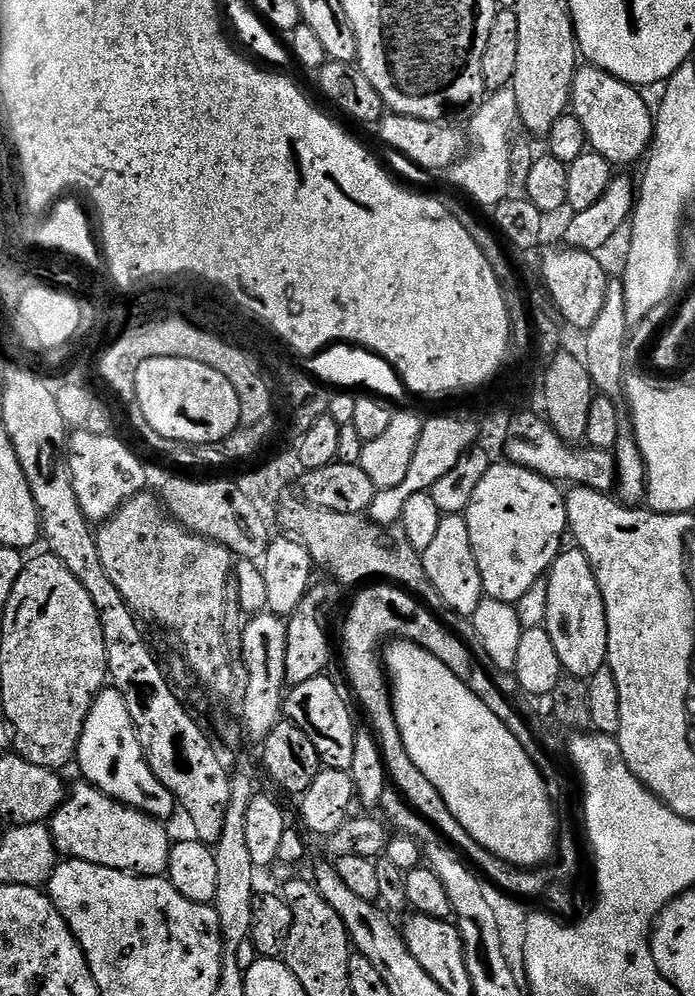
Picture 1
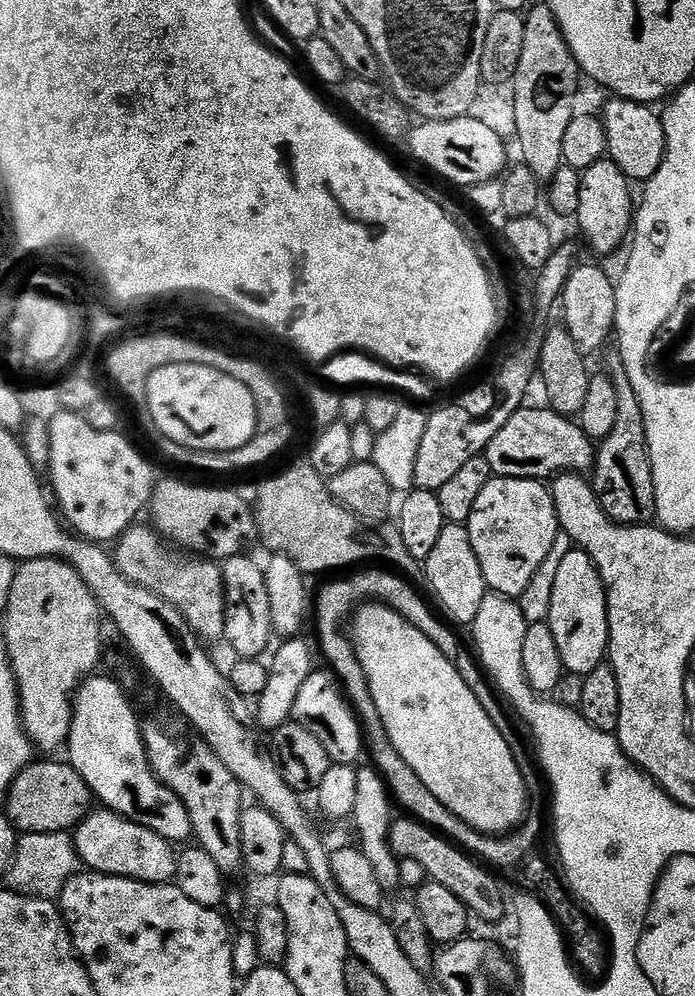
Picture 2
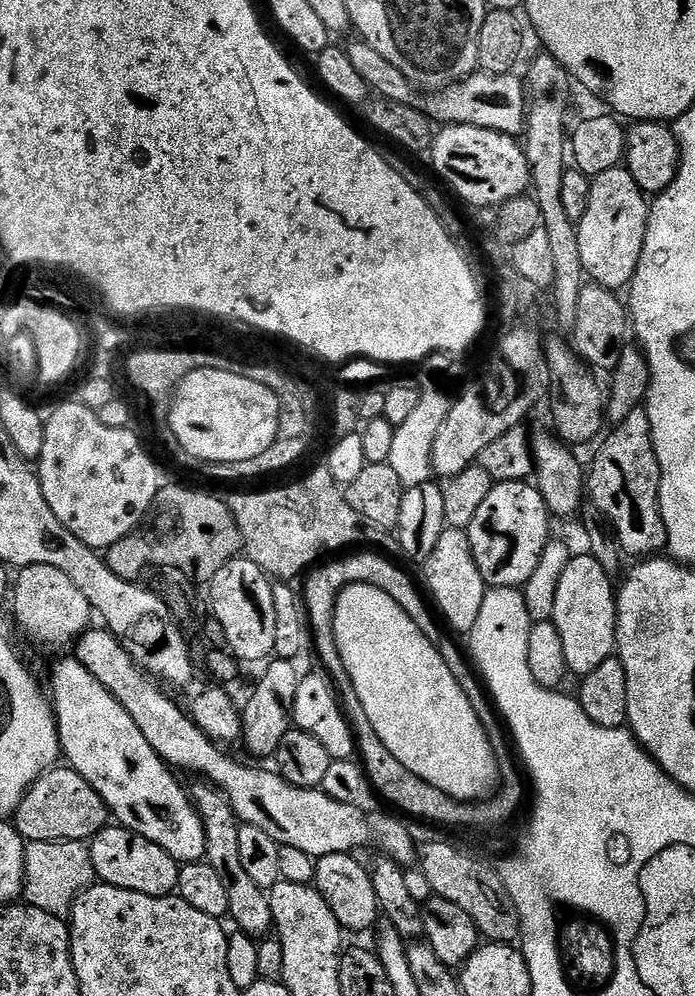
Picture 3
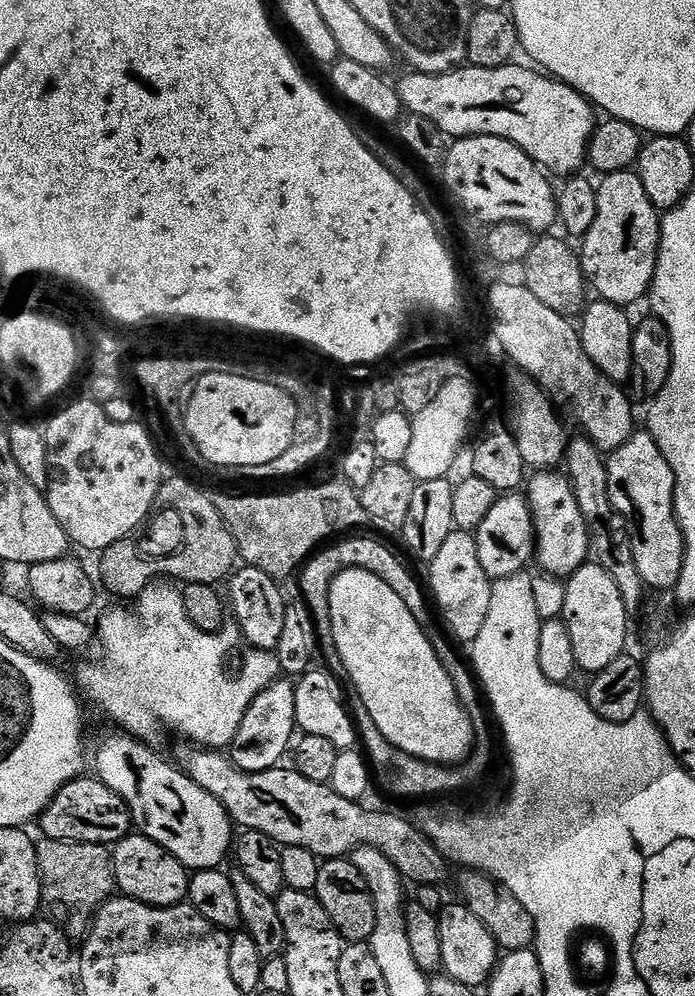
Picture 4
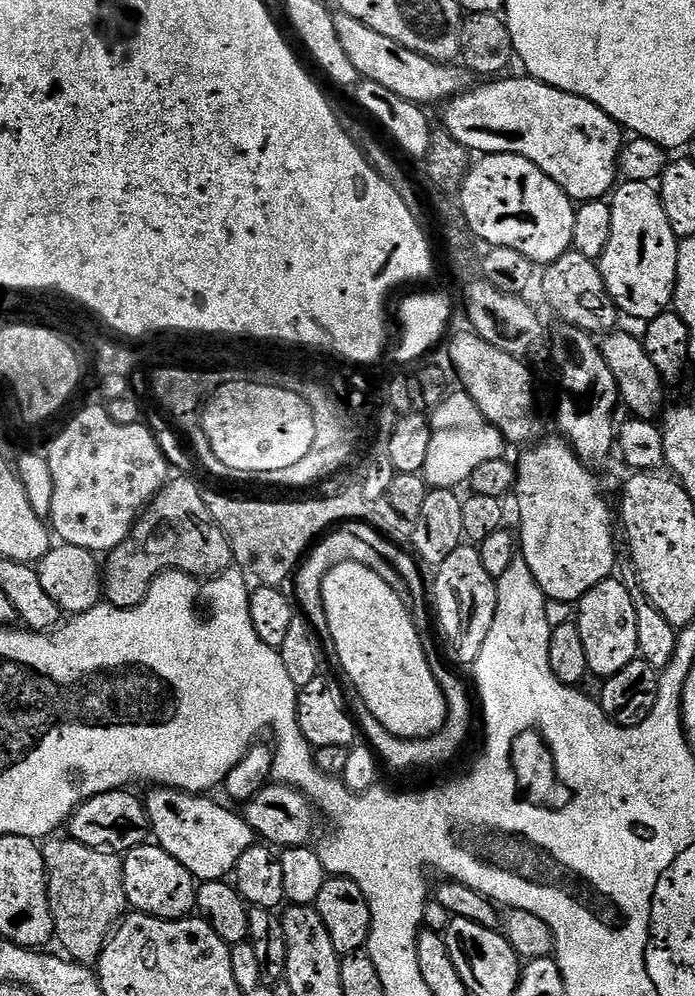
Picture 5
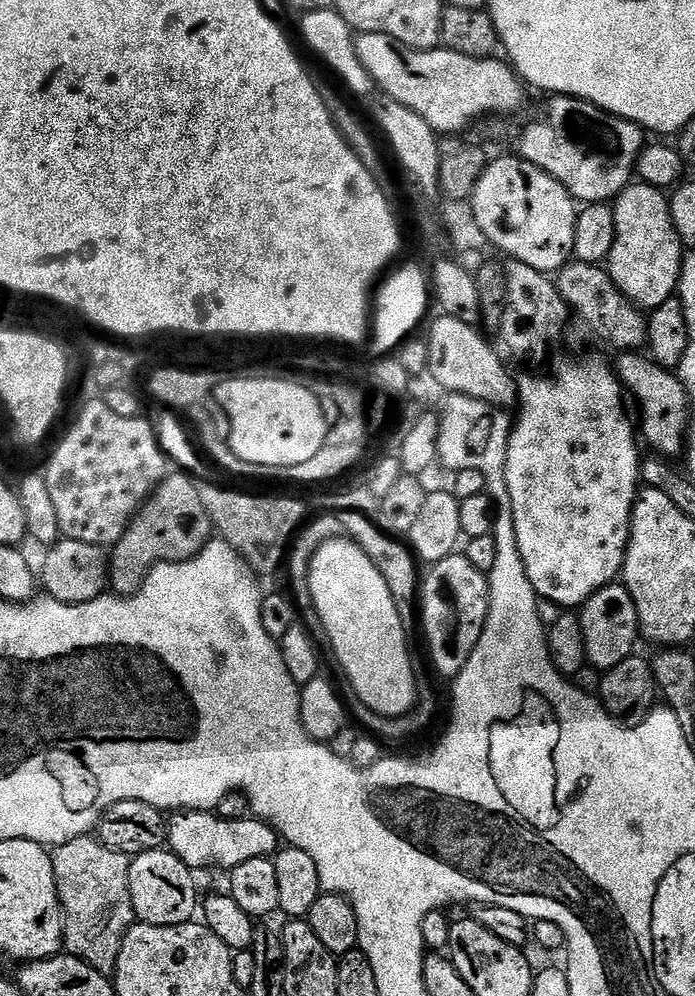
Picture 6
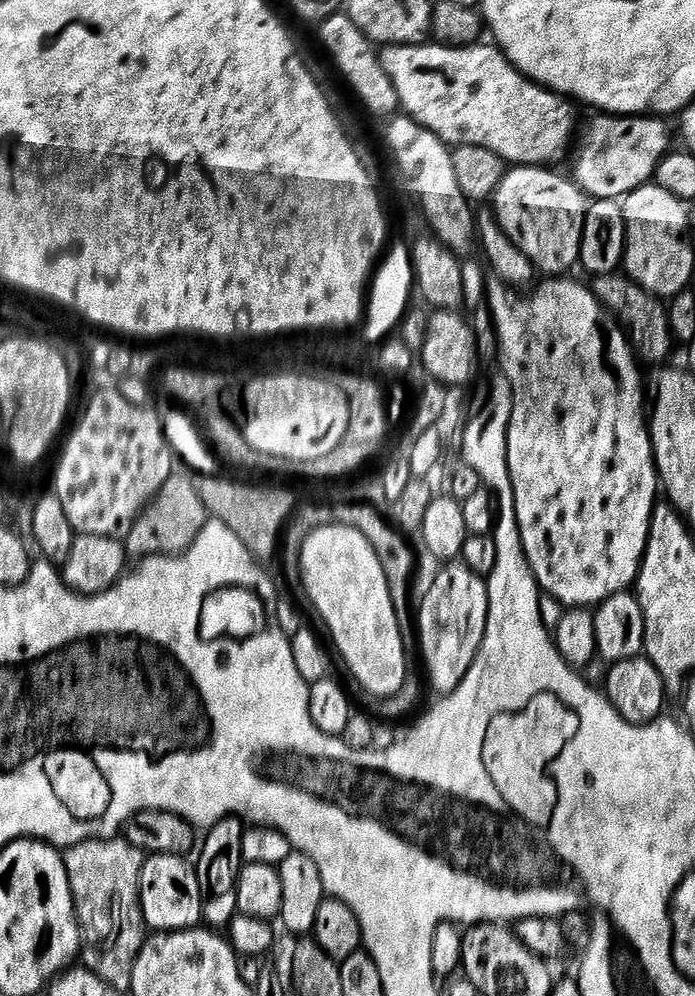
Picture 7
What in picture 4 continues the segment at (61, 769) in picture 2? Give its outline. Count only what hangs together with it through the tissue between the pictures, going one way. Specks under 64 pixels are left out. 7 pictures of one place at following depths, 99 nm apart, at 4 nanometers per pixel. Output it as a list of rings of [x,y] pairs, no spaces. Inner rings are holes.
[[[79,776],[67,783],[41,813],[38,825],[45,839],[69,844],[114,846],[133,831],[129,807],[97,777],[86,777]]]

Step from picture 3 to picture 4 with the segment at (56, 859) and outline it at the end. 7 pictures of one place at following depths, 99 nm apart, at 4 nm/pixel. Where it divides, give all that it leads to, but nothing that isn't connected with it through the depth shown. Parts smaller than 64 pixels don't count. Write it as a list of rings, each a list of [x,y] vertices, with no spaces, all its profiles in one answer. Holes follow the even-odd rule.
[[[45,838],[36,845],[41,874],[41,911],[45,919],[58,926],[71,941],[79,941],[87,935],[92,916],[105,901],[111,899],[115,891],[111,853],[107,845],[69,844]]]

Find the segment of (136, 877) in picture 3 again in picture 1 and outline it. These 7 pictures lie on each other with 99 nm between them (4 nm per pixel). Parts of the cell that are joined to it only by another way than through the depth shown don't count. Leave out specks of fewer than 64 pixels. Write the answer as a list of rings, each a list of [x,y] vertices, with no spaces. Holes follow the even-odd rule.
[[[79,783],[71,785],[67,796],[50,819],[57,853],[73,860],[134,872],[138,876],[164,876],[173,846],[164,829],[167,827],[155,816],[147,816],[145,812],[120,804],[104,792],[99,792],[92,784]]]

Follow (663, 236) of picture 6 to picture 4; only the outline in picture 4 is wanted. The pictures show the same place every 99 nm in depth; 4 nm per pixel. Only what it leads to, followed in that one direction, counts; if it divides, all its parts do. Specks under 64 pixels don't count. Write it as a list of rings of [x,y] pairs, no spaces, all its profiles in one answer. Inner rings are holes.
[[[635,171],[609,172],[599,181],[596,197],[598,214],[594,226],[582,238],[580,265],[595,295],[611,304],[629,306],[649,295],[660,249],[661,213],[650,202],[646,186]]]

